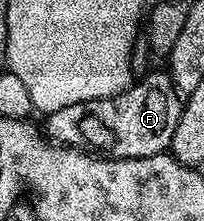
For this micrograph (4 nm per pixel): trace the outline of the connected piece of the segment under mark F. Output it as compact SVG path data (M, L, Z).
M147 72L145 77L135 80L126 92L114 97L60 107L60 111L45 118L45 136L59 145L69 145L95 155L103 153L107 157L140 159L167 152L172 135L176 135L176 123L180 123L184 101L174 88L169 72L154 72Z

